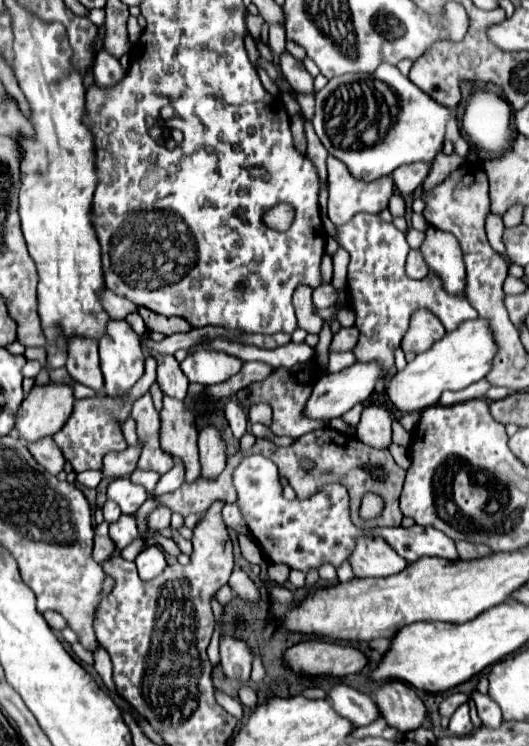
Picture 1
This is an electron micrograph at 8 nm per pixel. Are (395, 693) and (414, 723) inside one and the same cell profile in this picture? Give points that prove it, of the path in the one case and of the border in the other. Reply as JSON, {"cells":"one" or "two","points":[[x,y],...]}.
{"cells":"one","points":[[396,708]]}

